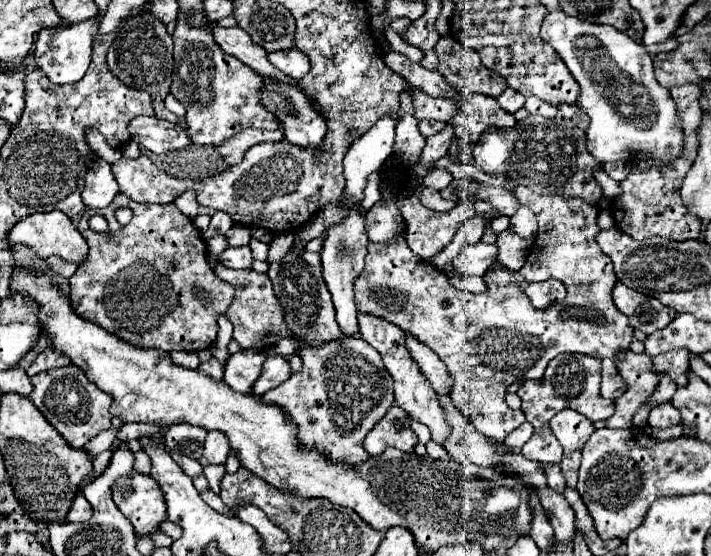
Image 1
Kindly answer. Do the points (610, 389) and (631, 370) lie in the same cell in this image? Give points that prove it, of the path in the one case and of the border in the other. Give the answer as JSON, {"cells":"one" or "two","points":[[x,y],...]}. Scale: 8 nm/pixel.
{"cells":"two","points":[[615,401],[619,396],[623,395],[623,392],[627,391],[626,380],[622,377],[622,374],[619,374],[615,364],[616,361]]}

